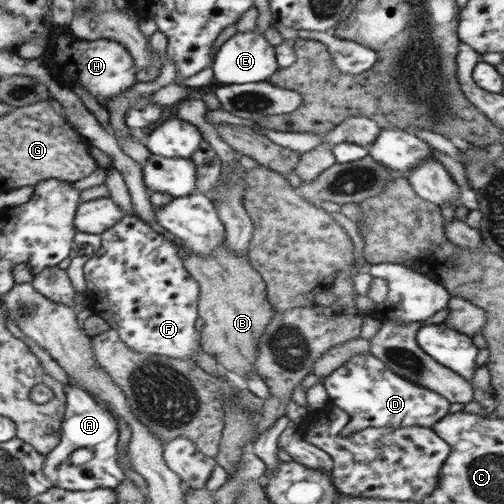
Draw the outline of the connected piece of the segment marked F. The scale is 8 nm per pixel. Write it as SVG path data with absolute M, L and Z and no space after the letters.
M134 214L124 215L100 236L100 248L83 266L85 284L89 291L86 296L93 312L101 316L111 329L118 331L120 339L136 352L196 362L196 352L201 347L200 332L194 327L199 316L197 306L200 286L184 267L177 245L160 232L154 232Z

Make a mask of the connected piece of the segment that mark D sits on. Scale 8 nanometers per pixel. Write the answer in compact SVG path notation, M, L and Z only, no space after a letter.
M372 352L354 354L340 368L322 378L322 383L332 404L350 415L350 422L344 429L346 435L366 428L431 428L449 413L450 402L444 396L398 376Z

